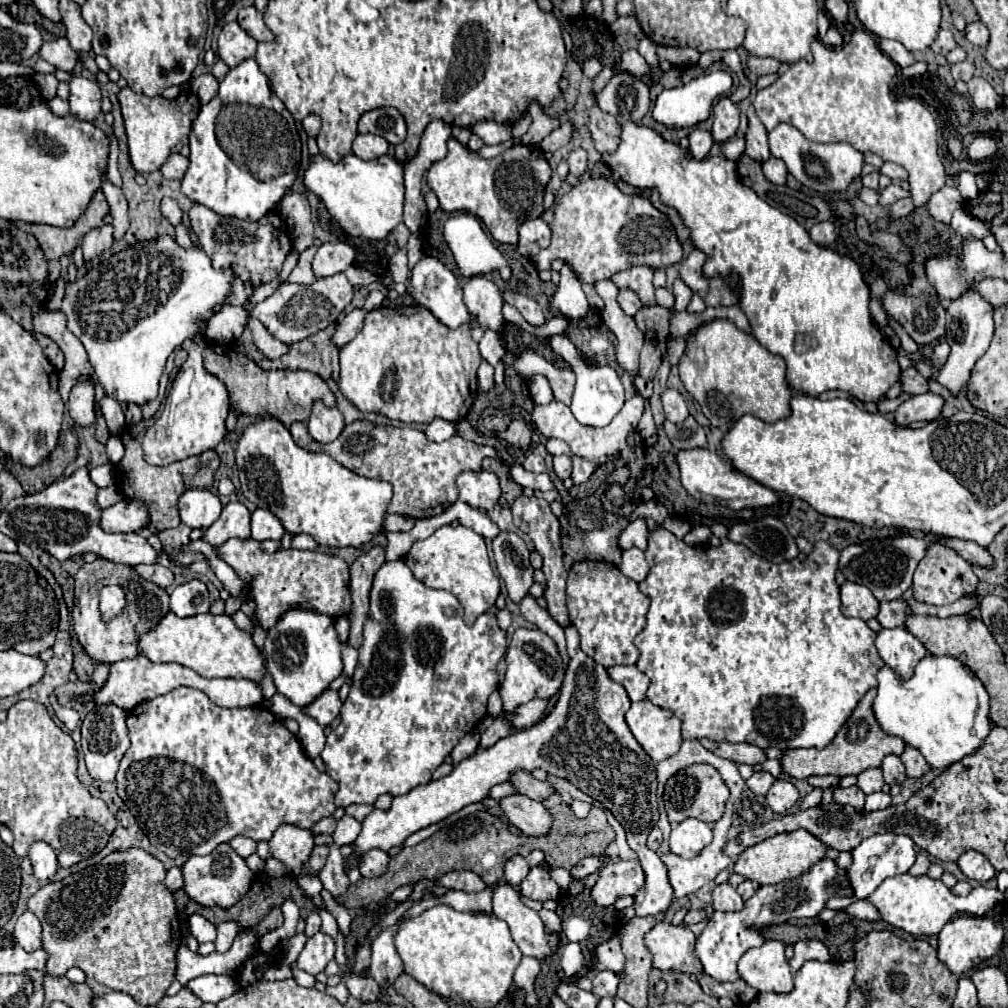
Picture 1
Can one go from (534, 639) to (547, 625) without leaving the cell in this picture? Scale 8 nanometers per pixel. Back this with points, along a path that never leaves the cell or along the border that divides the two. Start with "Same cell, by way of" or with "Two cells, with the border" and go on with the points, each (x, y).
Two cells, with the border (534, 628), (542, 630), (542, 632), (545, 632), (554, 640), (566, 666)

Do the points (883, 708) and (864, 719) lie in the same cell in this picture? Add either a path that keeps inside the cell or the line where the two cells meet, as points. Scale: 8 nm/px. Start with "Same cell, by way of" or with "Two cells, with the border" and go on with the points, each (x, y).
Two cells, with the border (877, 687), (877, 694), (872, 708), (878, 724), (880, 724), (886, 734), (902, 738), (907, 745)

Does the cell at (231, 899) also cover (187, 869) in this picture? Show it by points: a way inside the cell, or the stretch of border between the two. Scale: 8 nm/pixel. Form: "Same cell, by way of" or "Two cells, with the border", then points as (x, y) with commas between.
Same cell, by way of (225, 892), (198, 884)

